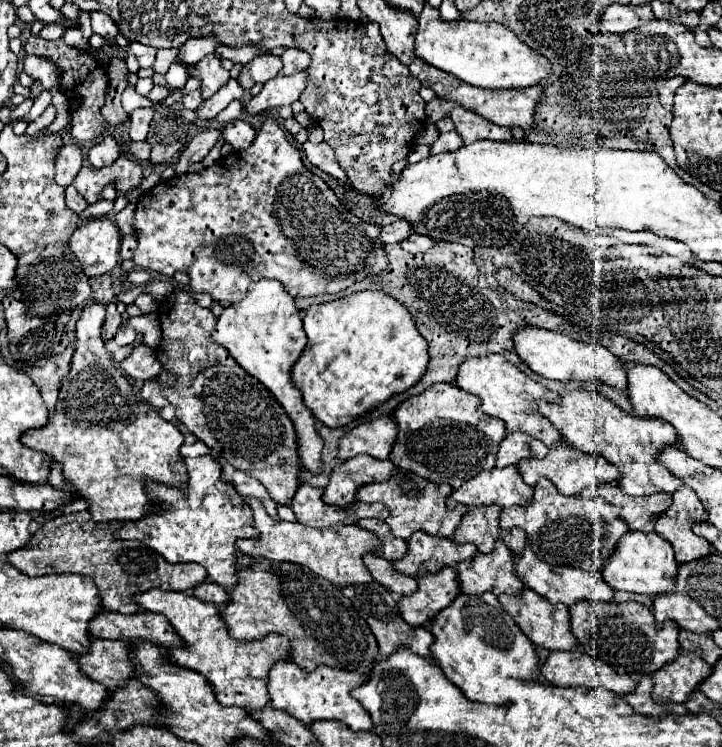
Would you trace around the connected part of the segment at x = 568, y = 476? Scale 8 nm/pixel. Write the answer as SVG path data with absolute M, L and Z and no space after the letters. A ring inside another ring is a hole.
M556 445L548 451L548 455L544 459L524 459L518 465L522 479L526 481L526 485L536 485L536 481L540 477L550 479L558 491L562 495L580 495L580 491L584 487L590 485L598 485L598 483L616 483L622 477L622 471L616 469L614 465L610 465L604 457L596 457L596 455L588 455L582 453L580 449L570 449L568 445Z

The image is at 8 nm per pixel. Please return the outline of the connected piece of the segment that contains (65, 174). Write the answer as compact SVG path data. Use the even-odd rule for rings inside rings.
M62 145L56 157L56 183L62 187L72 185L82 167L82 149L78 145Z

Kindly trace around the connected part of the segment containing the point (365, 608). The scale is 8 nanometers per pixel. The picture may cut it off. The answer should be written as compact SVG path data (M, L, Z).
M372 583L372 585L352 585L348 589L342 589L342 593L356 605L360 617L364 617L372 629L372 633L376 635L378 639L378 645L380 645L380 657L390 657L396 649L400 647L408 647L410 651L414 651L416 655L420 657L426 657L426 659L432 659L428 653L430 653L430 645L434 643L432 639L432 633L424 627L412 627L408 625L402 617L400 617L400 611L398 611L398 601L400 597L388 589L384 589L380 583Z

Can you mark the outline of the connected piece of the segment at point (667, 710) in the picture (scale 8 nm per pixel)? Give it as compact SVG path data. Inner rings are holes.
M644 677L638 683L638 687L634 689L634 693L624 695L624 699L628 701L628 705L632 705L632 709L636 713L650 715L650 717L688 713L688 709L684 705L678 705L678 703L654 703L654 699L652 699L652 679L650 677Z

